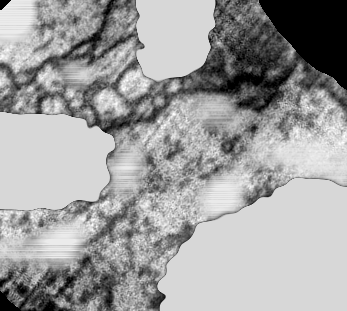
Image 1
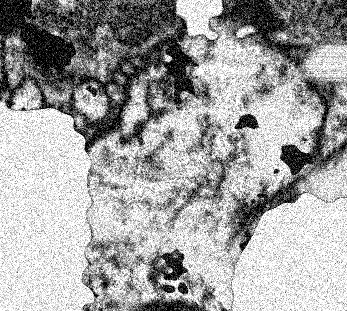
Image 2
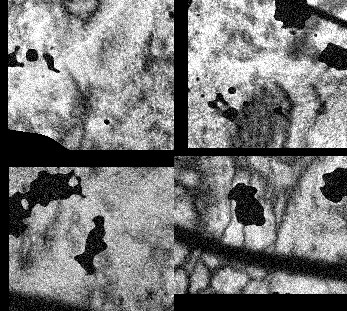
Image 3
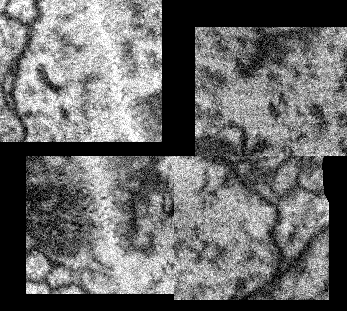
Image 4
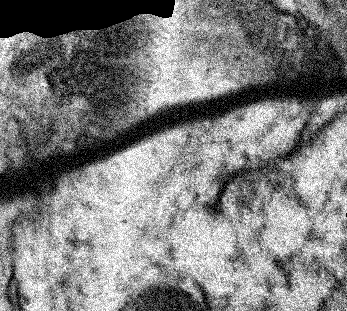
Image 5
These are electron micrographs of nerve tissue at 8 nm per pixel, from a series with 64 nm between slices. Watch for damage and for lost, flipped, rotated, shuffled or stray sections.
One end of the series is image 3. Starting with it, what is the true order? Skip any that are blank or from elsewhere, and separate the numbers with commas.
3, 1, 5, 2, 4

